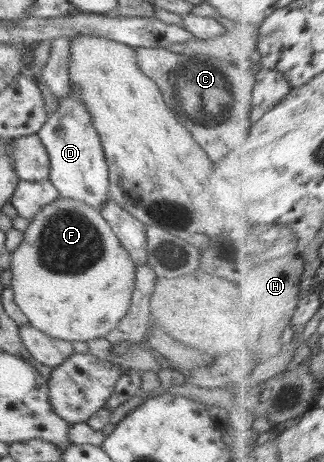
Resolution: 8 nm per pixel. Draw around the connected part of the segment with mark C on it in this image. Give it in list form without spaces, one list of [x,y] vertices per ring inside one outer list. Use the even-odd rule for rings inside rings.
[[[165,48],[134,49],[138,67],[160,88],[166,104],[175,108],[177,118],[187,126],[195,142],[203,146],[213,162],[219,162],[243,139],[249,144],[252,110],[255,110],[255,87],[260,79],[256,66],[236,65],[214,57],[190,57]],[[197,114],[201,114],[201,118]]]

